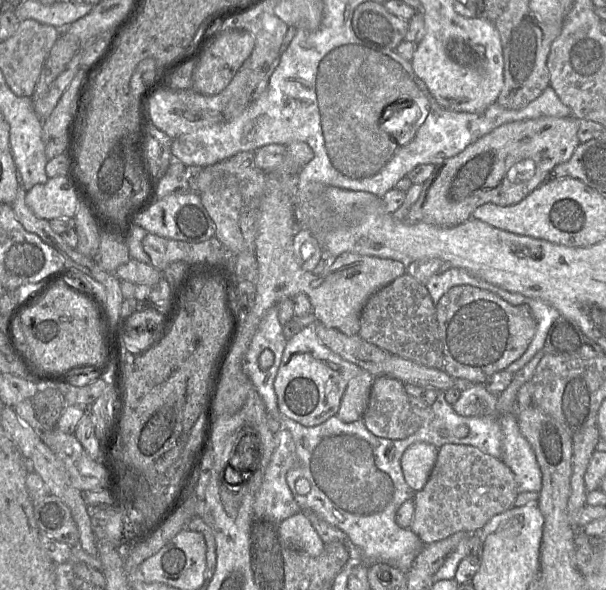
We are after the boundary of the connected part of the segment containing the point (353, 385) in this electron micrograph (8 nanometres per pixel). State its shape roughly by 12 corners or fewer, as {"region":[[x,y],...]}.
{"region":[[374,376],[352,378],[337,416],[345,423],[362,419]]}

